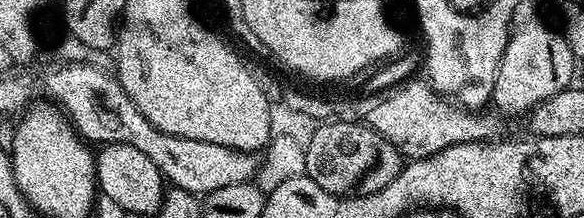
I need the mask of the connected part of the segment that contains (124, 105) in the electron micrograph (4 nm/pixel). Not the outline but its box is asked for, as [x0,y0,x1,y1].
[45,61,259,195]

